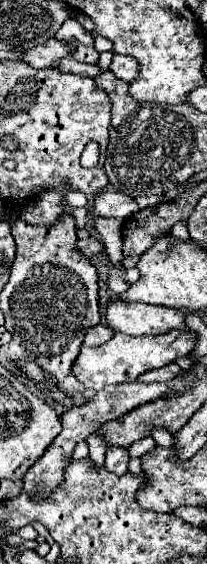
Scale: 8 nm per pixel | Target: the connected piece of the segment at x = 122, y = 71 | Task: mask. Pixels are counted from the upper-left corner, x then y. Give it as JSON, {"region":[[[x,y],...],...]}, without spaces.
{"region":[[[114,54],[112,64],[110,64],[108,70],[114,72],[116,78],[120,78],[124,82],[130,82],[130,78],[134,78],[134,74],[138,74],[138,62],[134,62],[134,58]]]}

